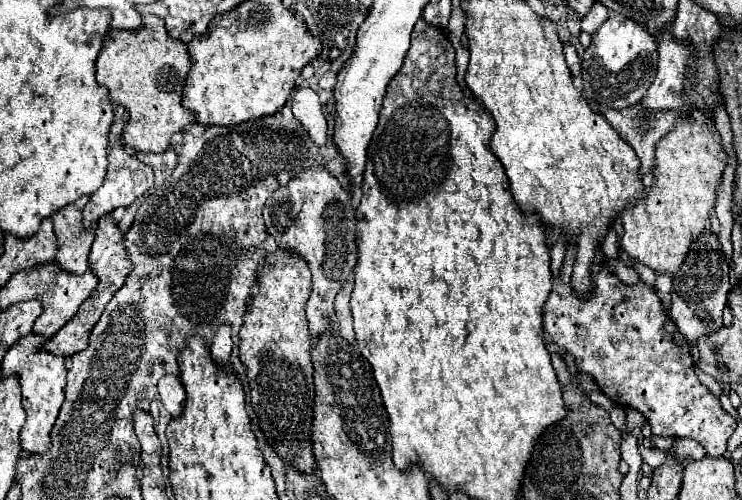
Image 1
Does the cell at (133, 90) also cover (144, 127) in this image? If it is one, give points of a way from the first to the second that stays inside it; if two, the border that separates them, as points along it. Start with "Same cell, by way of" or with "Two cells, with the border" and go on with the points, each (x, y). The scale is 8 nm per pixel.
Same cell, by way of (149, 119)

